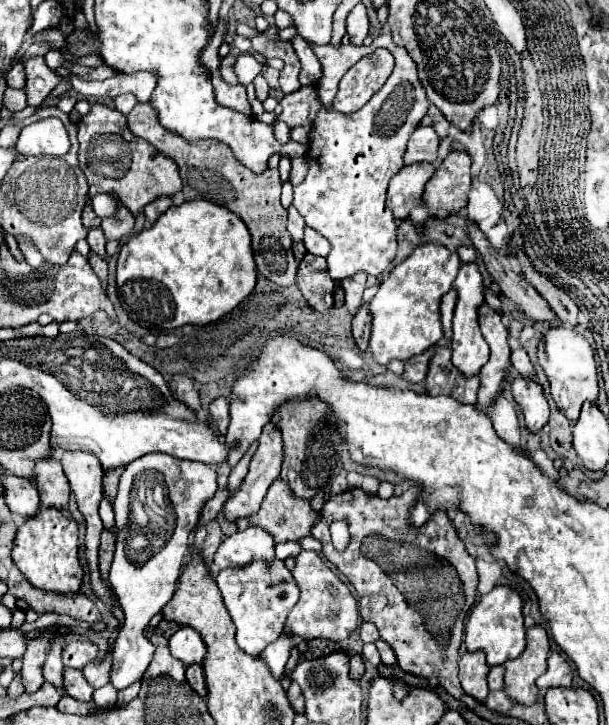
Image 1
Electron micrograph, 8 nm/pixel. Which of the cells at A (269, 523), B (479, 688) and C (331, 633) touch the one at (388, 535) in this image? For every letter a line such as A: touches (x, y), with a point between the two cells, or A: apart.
A: touches (315, 523)
B: touches (461, 685)
C: touches (359, 610)

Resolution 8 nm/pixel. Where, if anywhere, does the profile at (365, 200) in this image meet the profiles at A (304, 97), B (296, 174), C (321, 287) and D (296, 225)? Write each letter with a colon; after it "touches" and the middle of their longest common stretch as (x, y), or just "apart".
A: touches (319, 107)
B: touches (305, 175)
C: touches (328, 272)
D: touches (300, 214)

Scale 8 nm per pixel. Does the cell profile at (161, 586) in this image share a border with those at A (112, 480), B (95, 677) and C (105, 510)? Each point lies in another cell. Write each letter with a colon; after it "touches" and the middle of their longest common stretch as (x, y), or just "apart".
A: touches (118, 484)
B: touches (110, 666)
C: touches (114, 515)

